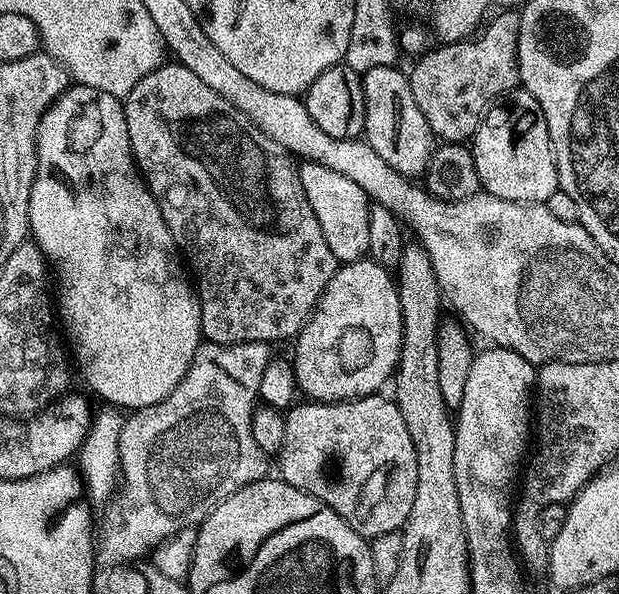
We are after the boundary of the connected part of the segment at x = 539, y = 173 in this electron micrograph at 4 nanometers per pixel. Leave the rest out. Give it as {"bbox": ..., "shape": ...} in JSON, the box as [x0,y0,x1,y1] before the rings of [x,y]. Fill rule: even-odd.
{"bbox":[472,86,559,204],"shape":[[[521,86],[497,97],[486,109],[481,122],[478,123],[478,129],[474,131],[472,151],[479,185],[496,198],[521,204],[545,204],[553,192],[559,191],[558,171],[550,145],[548,122],[540,110],[540,102],[536,102],[536,98],[532,98],[532,94]]]}

